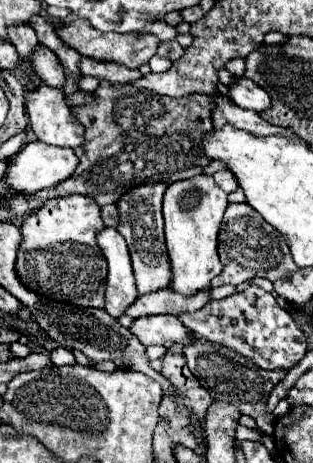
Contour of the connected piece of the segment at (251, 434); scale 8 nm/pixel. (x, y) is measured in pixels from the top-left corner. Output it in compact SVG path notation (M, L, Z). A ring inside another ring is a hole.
M238 426L236 430L236 440L242 442L242 440L262 440L262 436L266 436L262 430L258 428L246 428L246 426Z

